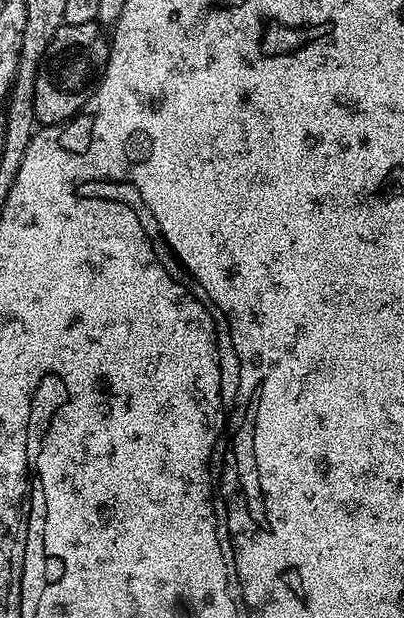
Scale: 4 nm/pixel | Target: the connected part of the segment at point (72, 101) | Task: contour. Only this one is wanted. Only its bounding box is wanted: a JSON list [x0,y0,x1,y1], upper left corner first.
[33,22,111,124]

